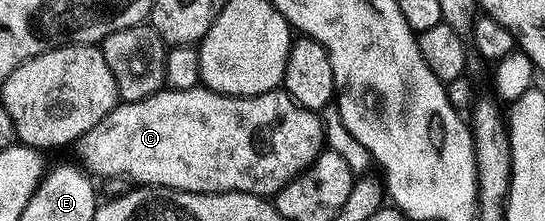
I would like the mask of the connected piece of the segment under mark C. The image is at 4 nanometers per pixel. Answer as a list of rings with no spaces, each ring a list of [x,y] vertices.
[[[197,87],[194,89],[170,89],[163,88],[159,93],[150,95],[146,99],[141,101],[126,101],[117,104],[116,108],[104,118],[103,121],[97,123],[96,128],[91,129],[88,133],[84,134],[78,142],[78,148],[80,148],[80,153],[84,156],[84,162],[82,162],[83,168],[87,170],[89,174],[95,175],[97,178],[103,179],[106,177],[113,177],[114,175],[126,175],[127,177],[133,177],[141,186],[144,187],[159,187],[161,189],[181,189],[187,193],[252,193],[255,197],[262,197],[265,199],[271,198],[277,193],[282,187],[286,187],[286,183],[290,183],[297,175],[303,171],[303,169],[308,168],[311,165],[312,160],[317,157],[318,154],[325,148],[325,136],[324,136],[324,125],[321,118],[317,116],[313,110],[302,108],[297,101],[291,97],[289,93],[281,91],[279,88],[271,89],[269,93],[263,93],[257,97],[228,97],[225,93],[216,93],[214,90],[207,87]]]

